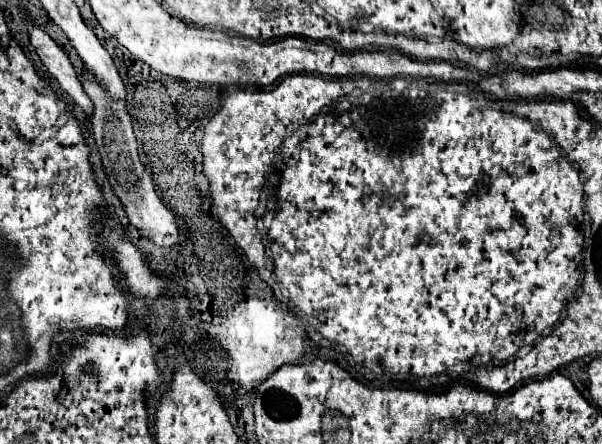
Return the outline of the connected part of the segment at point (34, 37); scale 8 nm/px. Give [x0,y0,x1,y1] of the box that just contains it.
[30,27,92,117]

